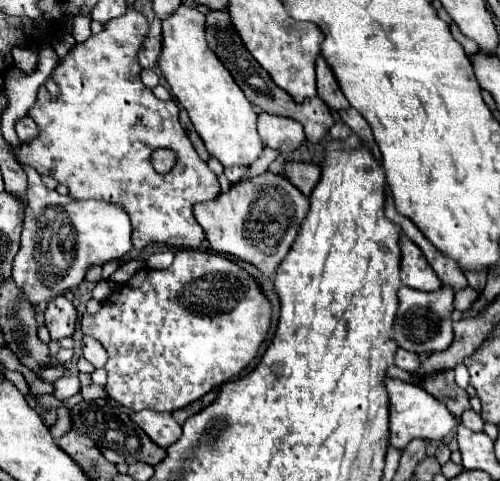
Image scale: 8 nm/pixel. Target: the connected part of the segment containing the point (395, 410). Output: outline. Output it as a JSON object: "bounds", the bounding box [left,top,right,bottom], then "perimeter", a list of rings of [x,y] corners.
{"bounds":[386,379,462,449],"perimeter":[[[386,379],[388,395],[390,395],[390,445],[396,449],[404,449],[412,439],[424,441],[442,441],[446,435],[456,431],[462,421],[444,409],[444,403],[424,391],[420,385],[404,383],[398,379]]]}

